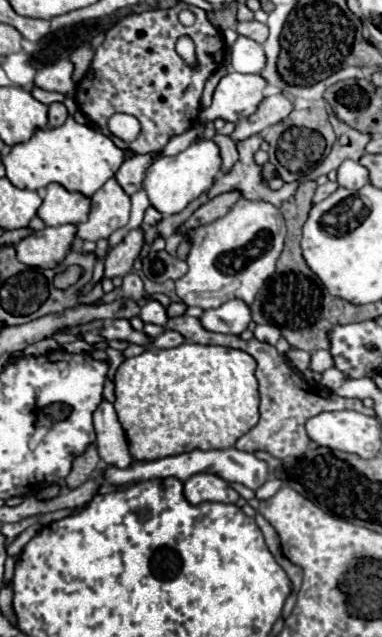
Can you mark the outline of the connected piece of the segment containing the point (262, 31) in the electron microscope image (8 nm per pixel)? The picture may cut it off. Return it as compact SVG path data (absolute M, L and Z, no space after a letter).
M248 21L248 23L238 23L236 31L244 37L254 39L256 43L264 43L268 39L268 25L260 21Z

